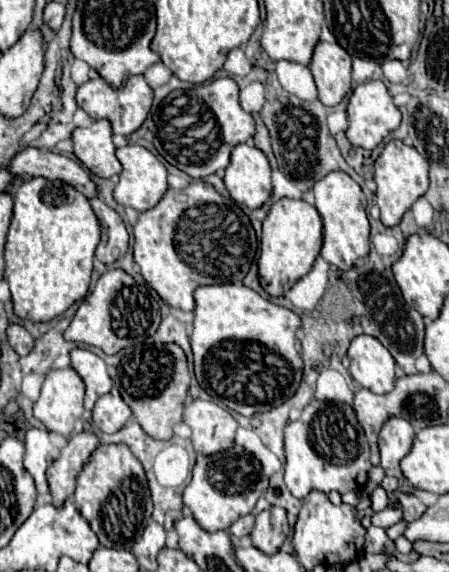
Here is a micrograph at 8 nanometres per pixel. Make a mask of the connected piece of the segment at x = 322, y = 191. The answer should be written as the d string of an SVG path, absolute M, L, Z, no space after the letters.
M331 172L313 186L315 208L323 218L323 248L321 256L337 266L339 270L351 270L355 260L369 254L369 220L367 220L367 200L361 186L345 172Z

